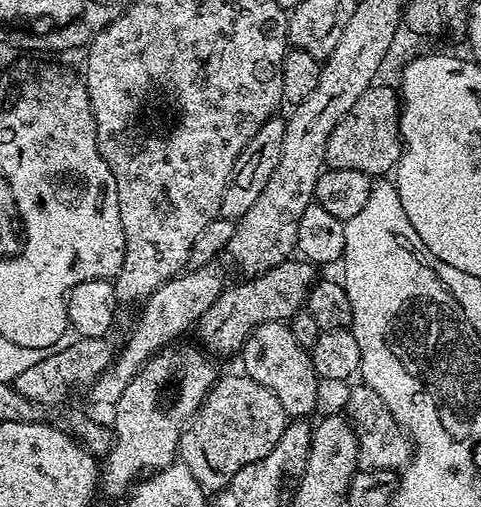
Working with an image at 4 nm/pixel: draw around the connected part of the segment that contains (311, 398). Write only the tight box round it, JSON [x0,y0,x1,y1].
[239,322,319,416]

